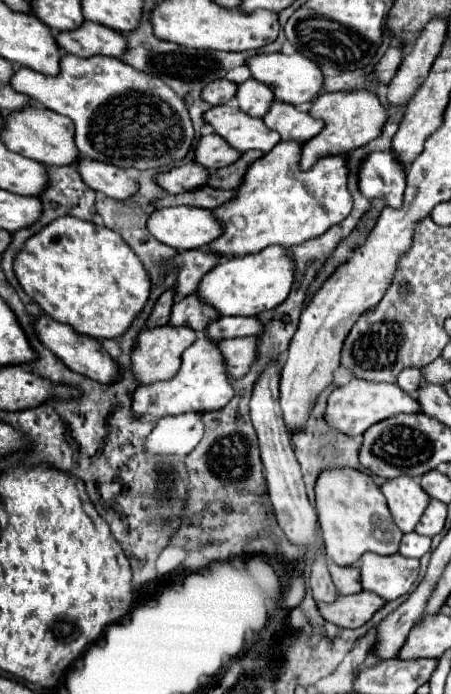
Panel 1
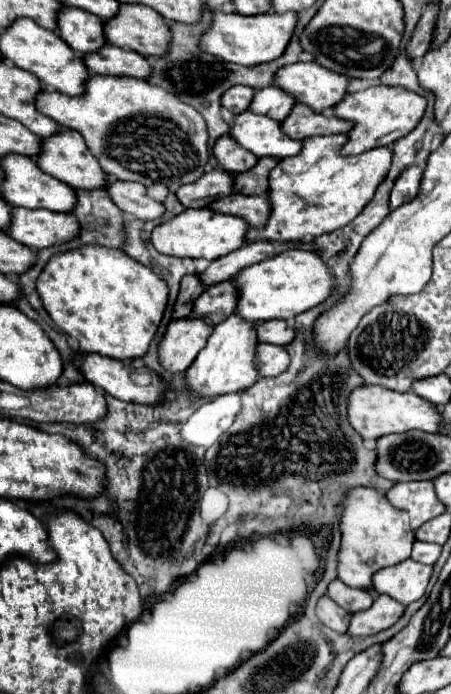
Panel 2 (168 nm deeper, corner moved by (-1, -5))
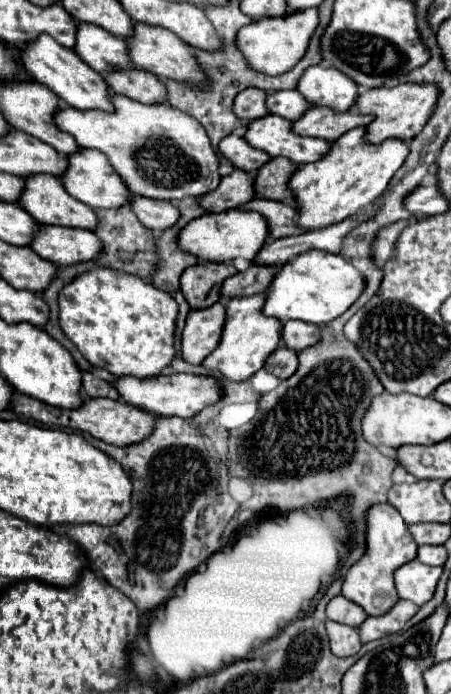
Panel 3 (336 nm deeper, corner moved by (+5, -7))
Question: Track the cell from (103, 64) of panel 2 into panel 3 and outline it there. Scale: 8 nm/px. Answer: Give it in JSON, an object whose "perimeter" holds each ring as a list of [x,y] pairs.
{"perimeter":[[[112,70],[104,76],[108,88],[116,94],[124,94],[144,104],[166,102],[166,88],[160,78],[146,70]]]}

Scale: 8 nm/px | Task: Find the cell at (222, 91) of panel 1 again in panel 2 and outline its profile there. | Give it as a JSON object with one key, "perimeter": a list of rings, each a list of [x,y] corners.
{"perimeter":[[[234,86],[234,88],[226,90],[226,94],[222,96],[222,106],[228,108],[228,110],[232,110],[234,114],[246,112],[250,108],[254,92],[256,90],[248,88],[248,86]]]}

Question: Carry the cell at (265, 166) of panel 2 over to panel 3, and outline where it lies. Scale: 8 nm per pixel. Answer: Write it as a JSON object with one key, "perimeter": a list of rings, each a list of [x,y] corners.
{"perimeter":[[[282,156],[270,158],[254,176],[256,196],[268,198],[268,200],[278,200],[278,202],[290,198],[290,190],[286,190],[290,172],[294,172],[294,162],[290,162]]]}

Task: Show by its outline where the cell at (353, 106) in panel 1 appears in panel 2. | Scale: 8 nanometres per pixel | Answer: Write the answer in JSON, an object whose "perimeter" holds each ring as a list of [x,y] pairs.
{"perimeter":[[[370,86],[360,92],[348,94],[336,108],[334,116],[348,118],[356,126],[348,132],[348,142],[344,144],[344,154],[360,154],[364,150],[372,150],[378,146],[390,146],[396,140],[408,136],[424,116],[428,100],[406,88],[390,88],[390,86]]]}

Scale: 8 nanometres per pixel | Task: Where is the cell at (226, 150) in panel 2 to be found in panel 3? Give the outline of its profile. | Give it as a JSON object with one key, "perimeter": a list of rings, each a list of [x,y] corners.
{"perimeter":[[[234,134],[222,138],[218,150],[220,150],[220,154],[224,158],[228,158],[236,168],[240,168],[244,172],[258,170],[258,166],[262,166],[262,162],[268,162],[270,160],[268,154],[262,154],[260,150],[250,148],[244,138],[234,136]]]}

